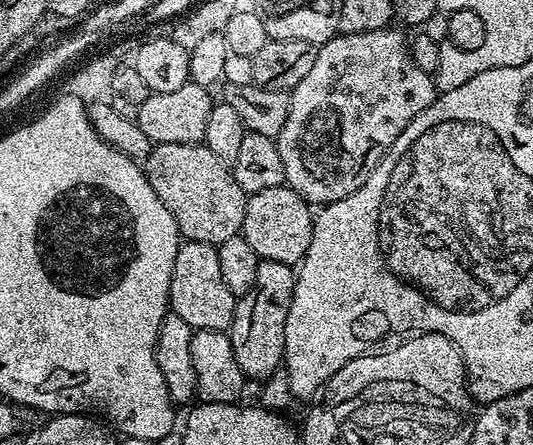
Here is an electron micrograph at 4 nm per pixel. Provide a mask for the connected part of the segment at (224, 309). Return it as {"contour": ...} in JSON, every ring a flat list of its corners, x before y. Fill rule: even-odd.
{"contour":[[182,241,175,252,169,285,169,310,183,316,194,330,228,331,237,307,238,295,227,288,219,268,217,247,206,242]]}

